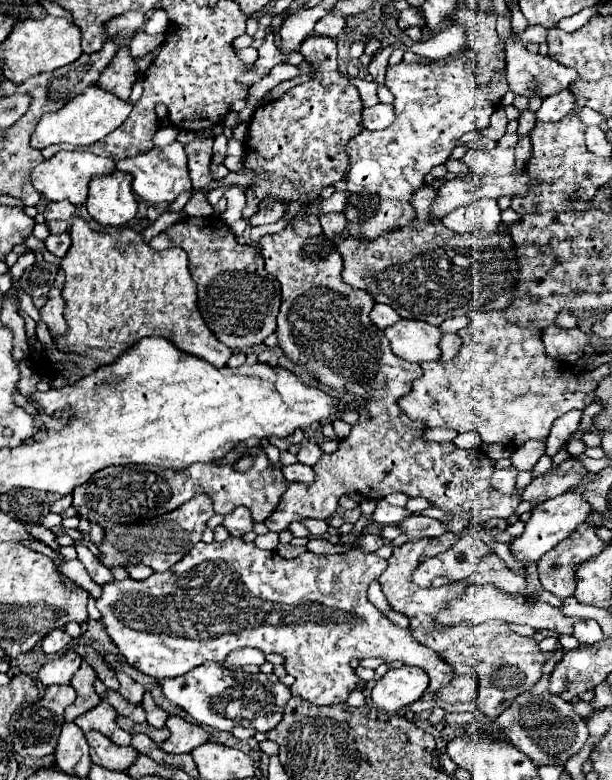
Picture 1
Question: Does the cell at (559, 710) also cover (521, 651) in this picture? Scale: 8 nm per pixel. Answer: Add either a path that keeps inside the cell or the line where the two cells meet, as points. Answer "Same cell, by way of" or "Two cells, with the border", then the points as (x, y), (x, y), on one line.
Two cells, with the border (494, 720), (505, 709), (508, 709), (518, 696), (531, 690), (540, 681), (540, 678), (543, 676), (544, 666), (553, 658), (556, 650)

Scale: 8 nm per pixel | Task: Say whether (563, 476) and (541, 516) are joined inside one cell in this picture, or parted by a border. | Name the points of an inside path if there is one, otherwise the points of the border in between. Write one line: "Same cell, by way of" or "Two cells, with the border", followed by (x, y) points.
Two cells, with the border (534, 506), (544, 503), (546, 500), (551, 500), (566, 492), (566, 490), (577, 486), (589, 472)

